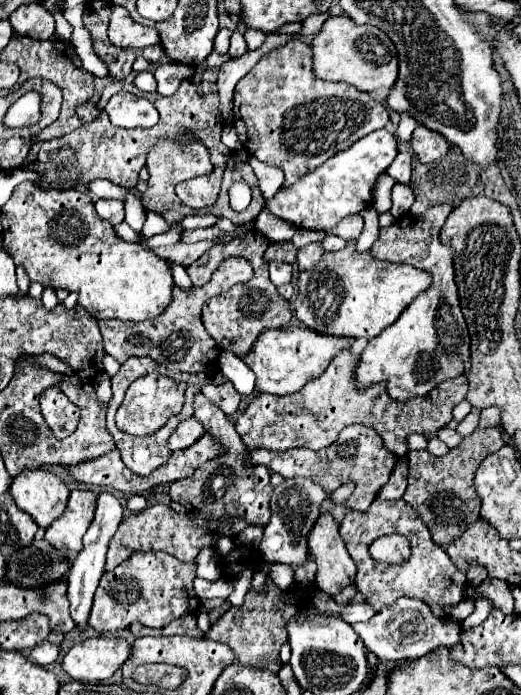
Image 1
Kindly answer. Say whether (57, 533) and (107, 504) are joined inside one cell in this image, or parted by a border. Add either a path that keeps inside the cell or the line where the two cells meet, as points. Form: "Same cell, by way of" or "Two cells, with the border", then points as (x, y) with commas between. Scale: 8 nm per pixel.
Two cells, with the border (73, 554), (78, 553), (82, 549), (84, 534), (86, 534), (94, 519), (97, 495)

